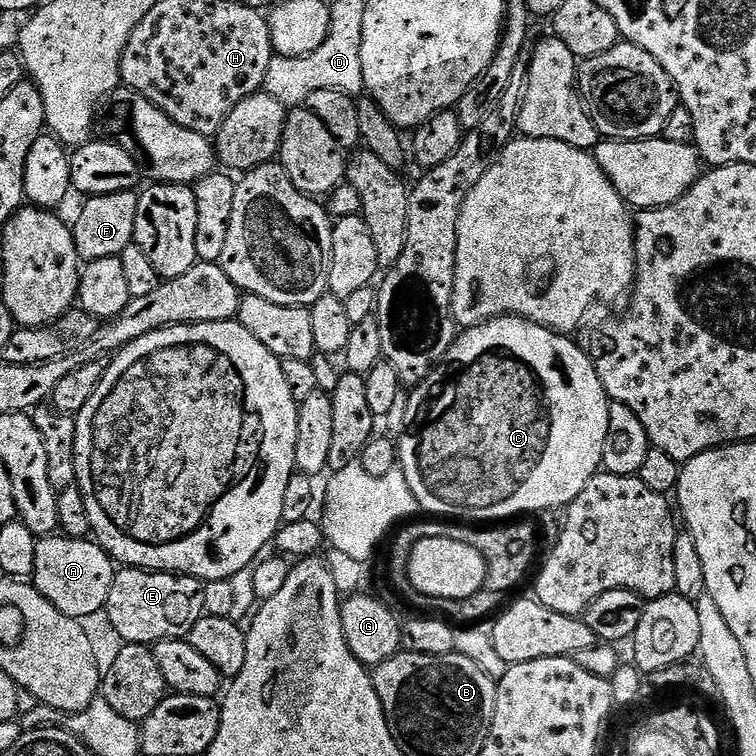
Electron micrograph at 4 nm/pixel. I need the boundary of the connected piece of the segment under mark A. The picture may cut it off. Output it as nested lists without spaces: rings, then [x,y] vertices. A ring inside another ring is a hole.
[[[53,534],[37,539],[30,580],[50,603],[62,610],[62,614],[84,622],[87,616],[105,611],[116,573],[112,557],[95,539]]]

